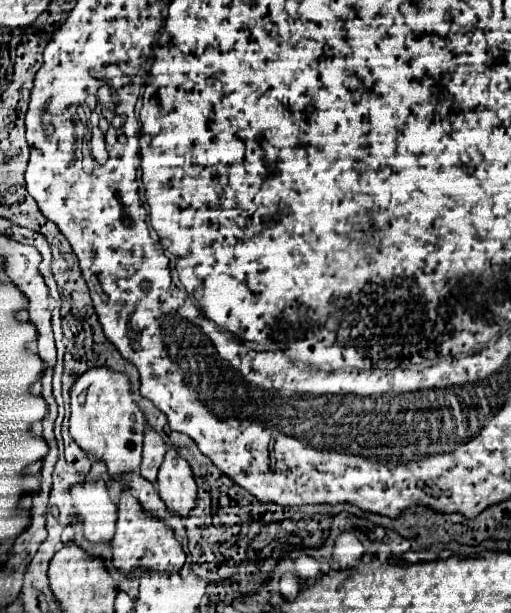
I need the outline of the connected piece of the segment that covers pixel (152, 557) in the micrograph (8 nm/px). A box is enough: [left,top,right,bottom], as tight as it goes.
[112,490,184,576]

